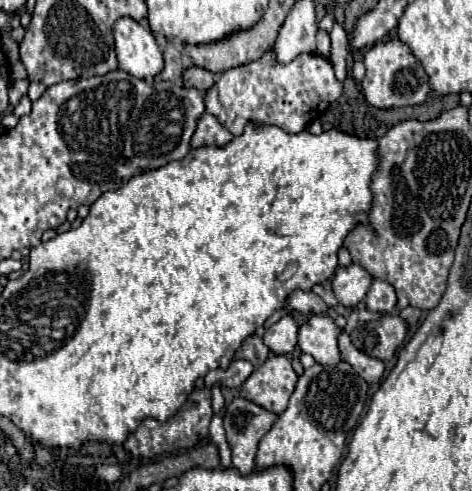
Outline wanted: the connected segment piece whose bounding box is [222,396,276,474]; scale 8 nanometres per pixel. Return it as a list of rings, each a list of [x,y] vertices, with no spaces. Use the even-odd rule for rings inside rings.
[[[236,396],[224,406],[224,430],[232,450],[232,466],[242,474],[250,474],[256,468],[256,450],[260,438],[272,428],[276,414]]]

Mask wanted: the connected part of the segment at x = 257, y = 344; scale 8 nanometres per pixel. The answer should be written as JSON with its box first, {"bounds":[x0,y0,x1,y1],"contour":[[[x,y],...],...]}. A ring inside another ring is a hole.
{"bounds":[234,334,270,366],"contour":[[[252,334],[248,336],[242,346],[236,350],[234,354],[234,360],[248,360],[252,362],[254,366],[260,366],[264,364],[264,360],[270,356],[270,348],[264,344],[264,340],[258,336],[258,334]]]}

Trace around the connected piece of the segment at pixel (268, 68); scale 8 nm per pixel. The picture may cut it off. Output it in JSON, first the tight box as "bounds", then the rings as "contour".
{"bounds":[206,50,342,136],"contour":[[[268,50],[262,58],[230,68],[220,74],[214,86],[206,92],[206,112],[216,116],[218,122],[228,128],[234,136],[240,136],[246,124],[256,122],[258,126],[278,126],[290,134],[306,130],[322,110],[326,110],[342,94],[342,84],[334,78],[334,68],[328,60],[314,54],[300,54],[290,64],[276,64]]]}

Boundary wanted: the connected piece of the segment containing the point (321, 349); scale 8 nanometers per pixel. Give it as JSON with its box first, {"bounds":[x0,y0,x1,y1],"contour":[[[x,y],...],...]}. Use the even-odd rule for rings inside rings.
{"bounds":[298,314,342,364],"contour":[[[314,314],[298,330],[298,346],[302,352],[314,356],[318,364],[338,364],[342,360],[338,350],[340,328],[330,314]]]}

